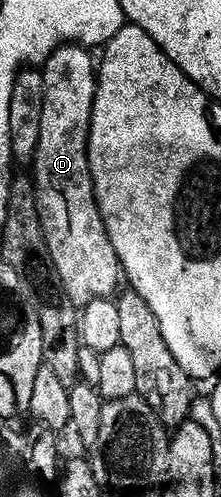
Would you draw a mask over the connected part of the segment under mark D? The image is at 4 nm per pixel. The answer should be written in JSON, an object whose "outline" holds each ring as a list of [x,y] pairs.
{"outline":[[[76,44],[60,46],[48,60],[43,63],[45,75],[45,103],[43,104],[43,124],[39,128],[39,148],[35,159],[37,166],[37,207],[41,213],[43,232],[51,260],[61,279],[61,287],[69,299],[79,308],[95,300],[113,298],[118,293],[117,285],[122,285],[123,271],[121,261],[107,236],[103,216],[97,207],[97,197],[93,187],[93,177],[89,167],[89,133],[91,116],[97,95],[97,76],[95,58],[88,49]]]}

